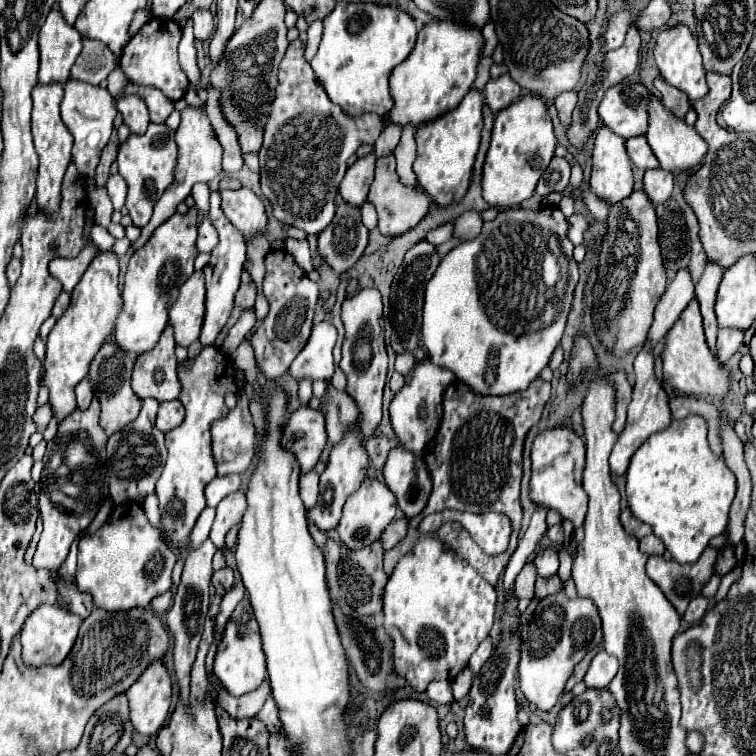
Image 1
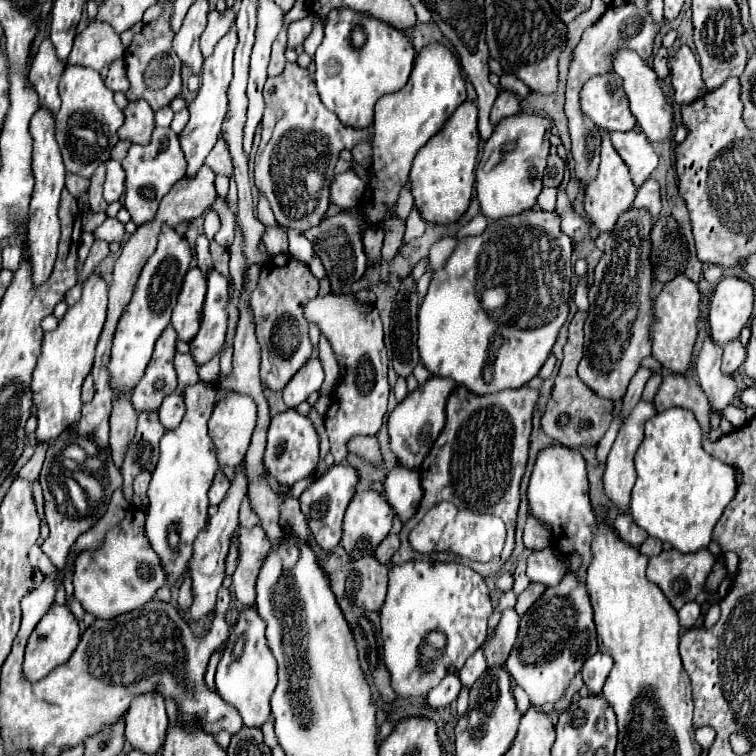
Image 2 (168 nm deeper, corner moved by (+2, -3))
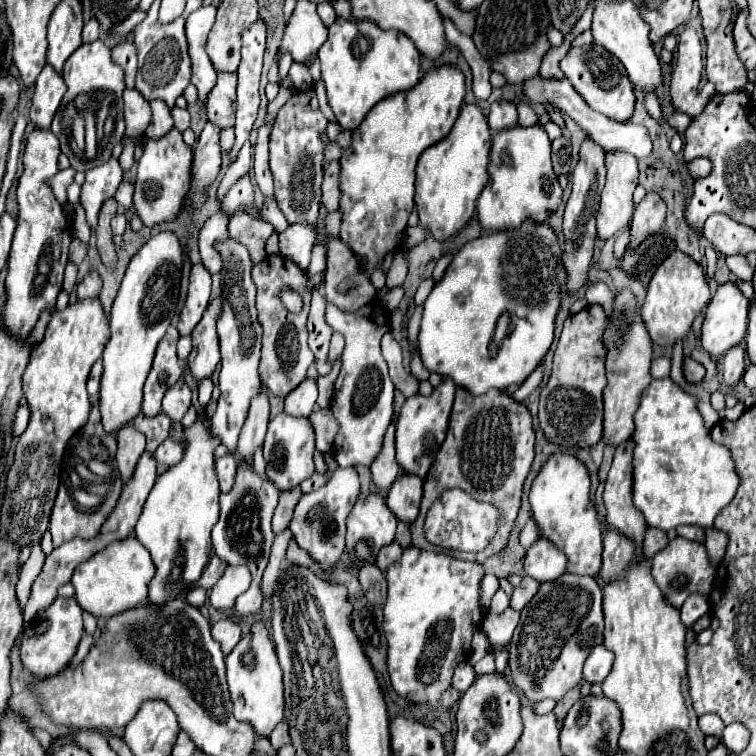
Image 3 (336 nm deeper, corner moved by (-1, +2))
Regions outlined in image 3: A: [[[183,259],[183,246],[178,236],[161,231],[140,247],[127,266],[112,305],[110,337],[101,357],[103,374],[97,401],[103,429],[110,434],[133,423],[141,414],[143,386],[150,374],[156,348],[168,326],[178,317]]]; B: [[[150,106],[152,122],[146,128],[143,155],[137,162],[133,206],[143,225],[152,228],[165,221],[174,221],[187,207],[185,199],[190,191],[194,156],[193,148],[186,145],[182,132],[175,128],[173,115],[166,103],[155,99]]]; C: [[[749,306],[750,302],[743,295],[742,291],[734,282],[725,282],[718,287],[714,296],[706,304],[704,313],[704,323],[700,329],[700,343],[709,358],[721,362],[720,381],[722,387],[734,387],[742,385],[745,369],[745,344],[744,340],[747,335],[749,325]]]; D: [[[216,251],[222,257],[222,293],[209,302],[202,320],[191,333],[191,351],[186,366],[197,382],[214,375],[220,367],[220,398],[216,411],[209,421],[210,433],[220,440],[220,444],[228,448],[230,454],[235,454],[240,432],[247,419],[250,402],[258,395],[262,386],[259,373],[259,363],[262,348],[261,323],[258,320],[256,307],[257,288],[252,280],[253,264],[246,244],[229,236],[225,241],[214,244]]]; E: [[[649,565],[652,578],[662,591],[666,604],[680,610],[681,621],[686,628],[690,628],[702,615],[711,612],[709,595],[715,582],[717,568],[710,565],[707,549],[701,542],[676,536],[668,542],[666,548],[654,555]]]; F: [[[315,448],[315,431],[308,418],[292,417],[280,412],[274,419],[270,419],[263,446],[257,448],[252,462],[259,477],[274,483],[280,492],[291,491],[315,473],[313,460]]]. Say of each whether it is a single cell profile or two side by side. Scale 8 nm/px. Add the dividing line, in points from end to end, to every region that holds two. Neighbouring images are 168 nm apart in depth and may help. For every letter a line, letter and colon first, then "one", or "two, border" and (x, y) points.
A: one
B: two, border (174, 128), (172, 127), (159, 138), (145, 139)
C: two, border (743, 343), (732, 346), (720, 358), (721, 361)
D: two, border (221, 295), (222, 304), (216, 322), (221, 363)
E: two, border (708, 596), (703, 593), (694, 592), (684, 600), (680, 609)
F: two, border (263, 446), (262, 456), (265, 462), (265, 474), (269, 480)

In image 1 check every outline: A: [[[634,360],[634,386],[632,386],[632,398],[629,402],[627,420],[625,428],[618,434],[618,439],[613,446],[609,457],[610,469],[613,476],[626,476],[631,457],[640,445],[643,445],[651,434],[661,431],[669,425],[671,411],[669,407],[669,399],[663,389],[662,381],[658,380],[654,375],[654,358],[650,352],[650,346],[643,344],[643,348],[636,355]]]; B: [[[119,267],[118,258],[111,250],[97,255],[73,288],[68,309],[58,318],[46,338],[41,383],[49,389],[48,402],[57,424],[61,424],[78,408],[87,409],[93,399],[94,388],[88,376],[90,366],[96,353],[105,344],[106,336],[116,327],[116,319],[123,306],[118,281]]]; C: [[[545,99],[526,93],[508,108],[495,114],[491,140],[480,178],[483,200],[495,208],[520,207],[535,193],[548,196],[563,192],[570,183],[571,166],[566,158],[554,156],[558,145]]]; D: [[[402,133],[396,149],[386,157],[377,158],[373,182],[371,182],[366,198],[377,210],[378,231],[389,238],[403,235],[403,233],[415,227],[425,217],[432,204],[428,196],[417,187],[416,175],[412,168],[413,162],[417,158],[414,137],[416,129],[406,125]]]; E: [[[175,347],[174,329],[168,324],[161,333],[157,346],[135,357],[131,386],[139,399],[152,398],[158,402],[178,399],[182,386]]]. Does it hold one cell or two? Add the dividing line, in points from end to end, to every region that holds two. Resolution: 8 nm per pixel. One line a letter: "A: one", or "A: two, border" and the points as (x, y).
A: one
B: two, border (87, 376), (74, 388), (75, 401), (78, 407)
C: two, border (554, 156), (540, 174), (534, 188), (535, 192)
D: two, border (391, 153), (395, 159), (395, 171), (399, 179), (411, 187), (416, 187)
E: one

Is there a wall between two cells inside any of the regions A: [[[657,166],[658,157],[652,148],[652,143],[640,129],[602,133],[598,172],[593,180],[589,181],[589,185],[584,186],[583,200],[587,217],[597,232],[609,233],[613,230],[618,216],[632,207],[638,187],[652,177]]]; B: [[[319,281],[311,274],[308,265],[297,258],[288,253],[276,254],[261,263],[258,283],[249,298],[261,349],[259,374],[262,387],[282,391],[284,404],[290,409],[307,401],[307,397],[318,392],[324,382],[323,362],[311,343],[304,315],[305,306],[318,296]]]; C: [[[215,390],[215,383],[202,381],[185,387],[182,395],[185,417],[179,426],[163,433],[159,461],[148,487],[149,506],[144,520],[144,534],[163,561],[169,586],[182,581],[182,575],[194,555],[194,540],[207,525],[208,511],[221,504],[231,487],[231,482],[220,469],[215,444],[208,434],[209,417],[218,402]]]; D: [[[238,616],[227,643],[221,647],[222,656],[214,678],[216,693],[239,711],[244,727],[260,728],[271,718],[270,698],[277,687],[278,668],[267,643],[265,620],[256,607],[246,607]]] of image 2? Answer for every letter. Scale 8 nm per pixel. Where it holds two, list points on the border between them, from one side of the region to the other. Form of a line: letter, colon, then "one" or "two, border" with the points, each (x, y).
A: two, border (609, 133), (608, 136), (615, 151), (630, 172), (632, 181), (638, 186)
B: two, border (315, 353), (294, 373), (282, 391)
C: two, border (219, 468), (207, 491), (208, 503), (211, 507)
D: one

